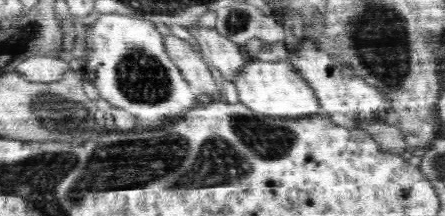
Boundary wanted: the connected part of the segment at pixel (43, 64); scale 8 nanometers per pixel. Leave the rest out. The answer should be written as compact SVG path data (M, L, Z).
M42 56L23 60L17 67L26 78L45 83L60 80L68 69L68 62L58 57Z

